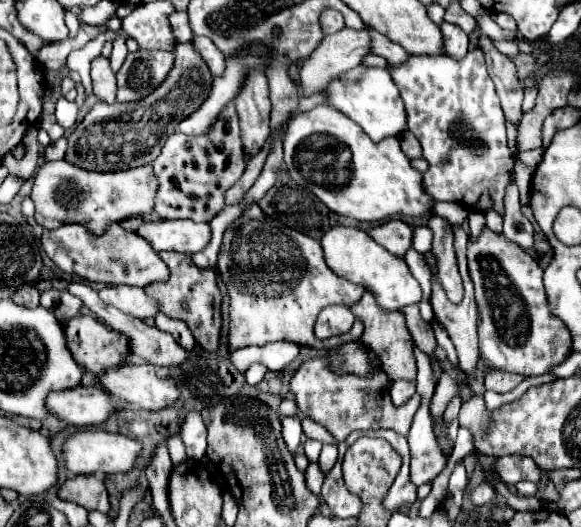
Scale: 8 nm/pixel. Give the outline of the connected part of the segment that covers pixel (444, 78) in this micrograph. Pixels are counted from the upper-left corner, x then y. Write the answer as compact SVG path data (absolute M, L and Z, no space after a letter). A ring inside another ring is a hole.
M476 47L464 59L456 61L452 57L416 57L412 55L402 65L394 67L388 65L388 71L394 83L400 89L402 101L408 113L408 129L420 141L424 149L424 159L430 163L430 169L424 173L424 189L438 201L456 201L468 209L486 213L496 211L504 215L504 195L508 185L512 183L514 173L514 159L510 155L506 143L506 119L500 107L500 99L496 95L494 83L488 75L484 51ZM466 125L468 129L476 131L476 137L482 141L482 153L476 153L474 147L466 147L462 141L452 137L452 129Z

